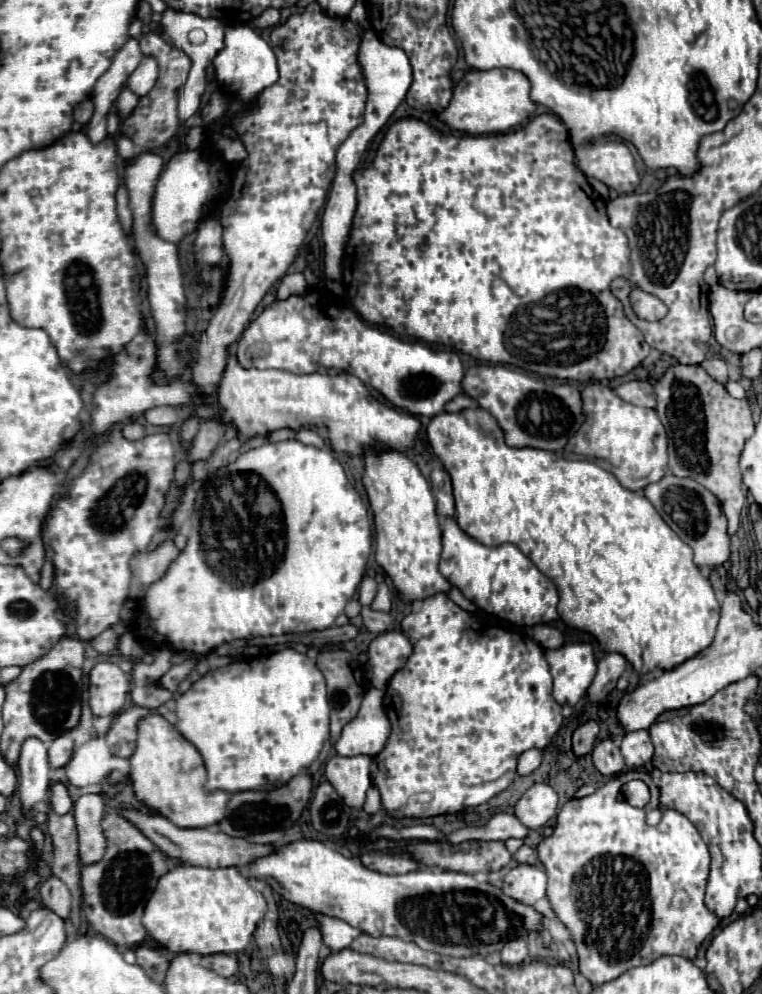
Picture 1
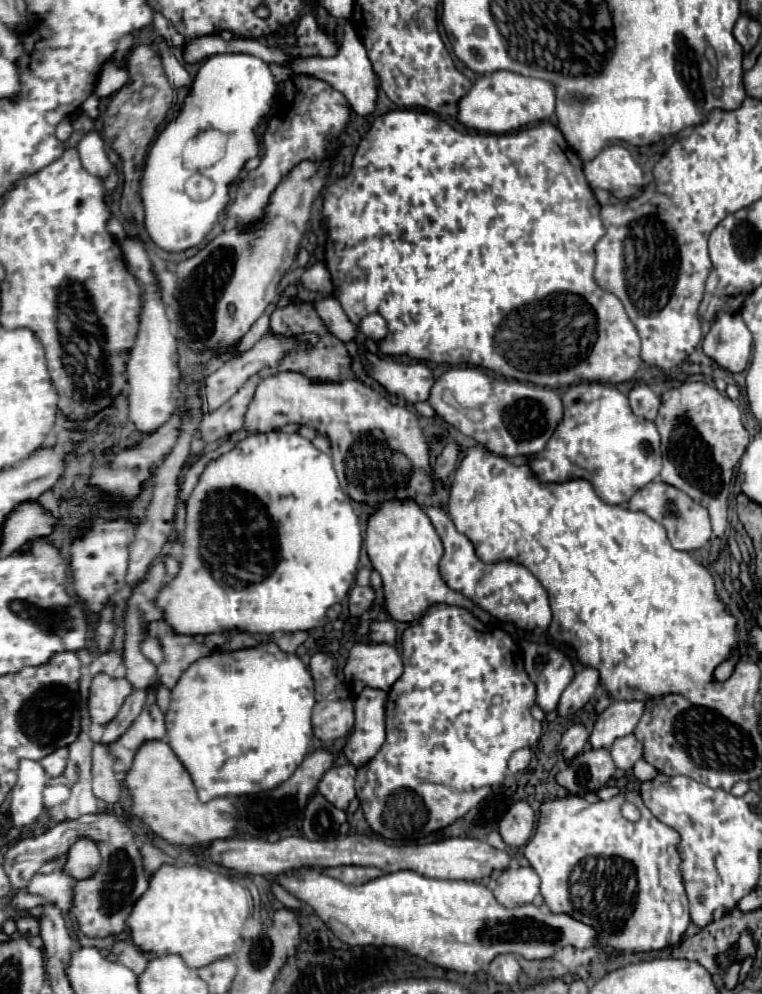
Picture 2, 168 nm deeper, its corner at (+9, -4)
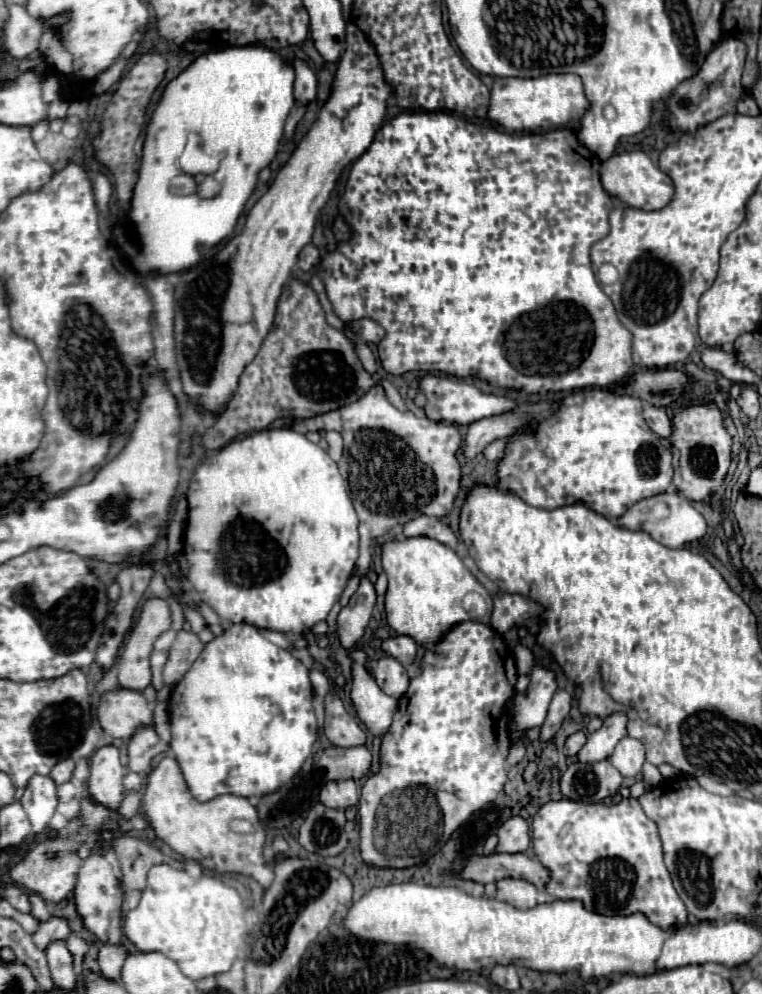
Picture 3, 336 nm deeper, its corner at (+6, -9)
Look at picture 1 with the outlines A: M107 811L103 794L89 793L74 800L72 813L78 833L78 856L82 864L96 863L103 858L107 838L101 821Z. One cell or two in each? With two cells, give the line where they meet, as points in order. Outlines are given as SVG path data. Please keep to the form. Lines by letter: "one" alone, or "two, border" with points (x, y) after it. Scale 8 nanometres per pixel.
A: one

